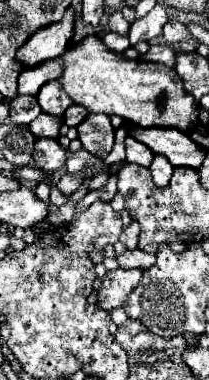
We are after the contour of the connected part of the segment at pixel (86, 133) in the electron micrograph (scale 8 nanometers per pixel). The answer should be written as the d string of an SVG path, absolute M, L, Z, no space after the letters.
M87 115L79 125L79 139L83 147L99 157L107 157L115 143L115 129L109 121L109 115Z

